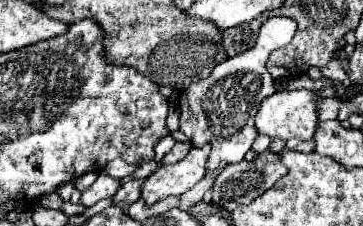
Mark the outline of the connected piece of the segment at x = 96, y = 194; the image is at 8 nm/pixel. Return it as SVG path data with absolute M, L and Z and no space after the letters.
M100 173L98 179L92 183L92 187L86 189L86 191L82 193L82 197L80 197L80 205L84 205L84 207L92 207L92 205L98 203L100 199L108 199L108 197L112 197L112 195L118 191L118 187L120 187L118 179Z

